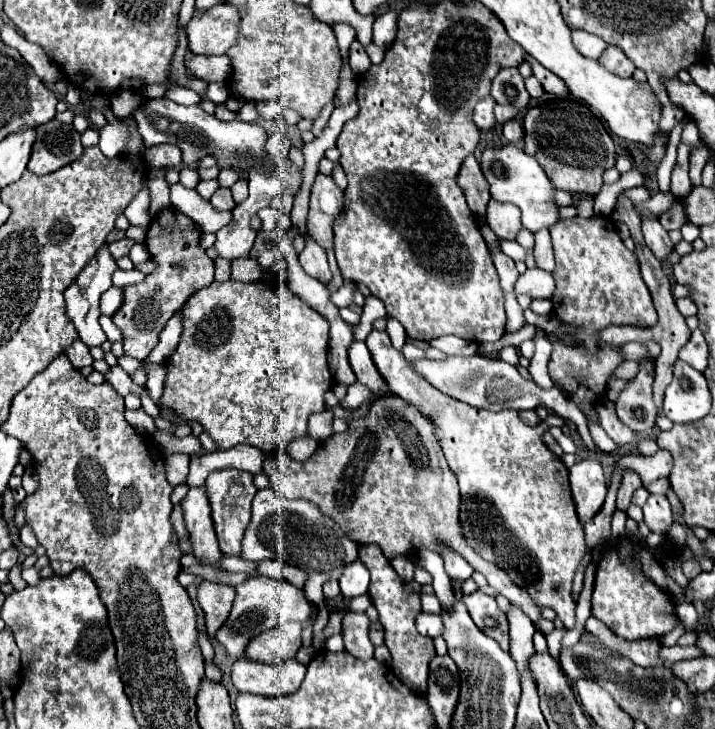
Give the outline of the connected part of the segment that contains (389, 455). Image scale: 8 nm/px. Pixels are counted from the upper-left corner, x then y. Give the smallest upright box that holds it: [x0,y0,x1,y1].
[264,393,540,623]

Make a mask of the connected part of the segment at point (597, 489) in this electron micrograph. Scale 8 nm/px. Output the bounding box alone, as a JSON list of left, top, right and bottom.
[570,459,606,523]

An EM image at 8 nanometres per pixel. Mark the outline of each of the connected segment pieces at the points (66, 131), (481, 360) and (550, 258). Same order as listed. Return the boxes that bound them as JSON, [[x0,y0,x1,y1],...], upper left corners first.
[[28,123,84,175],[408,355,596,449],[532,229,556,271]]

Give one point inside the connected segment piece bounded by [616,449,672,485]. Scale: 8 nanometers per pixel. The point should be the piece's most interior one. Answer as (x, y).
(650, 468)

